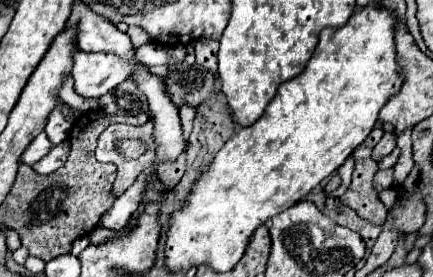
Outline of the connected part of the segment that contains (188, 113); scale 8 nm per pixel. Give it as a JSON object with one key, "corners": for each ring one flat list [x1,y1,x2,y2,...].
{"corners":[[183,104,181,108,183,108,183,110,179,110,179,116,181,116,181,122,183,122,183,134,185,134,185,138,189,138,189,132,191,132,191,128,193,128,195,108,193,108,193,106,187,106,187,104]]}

